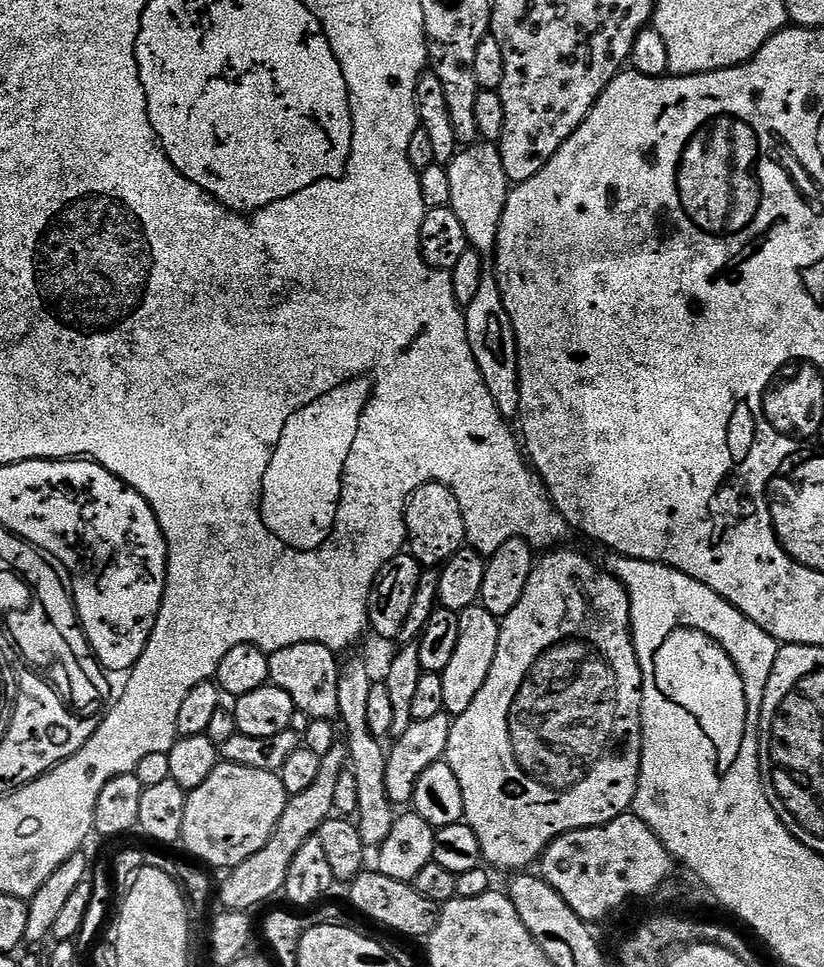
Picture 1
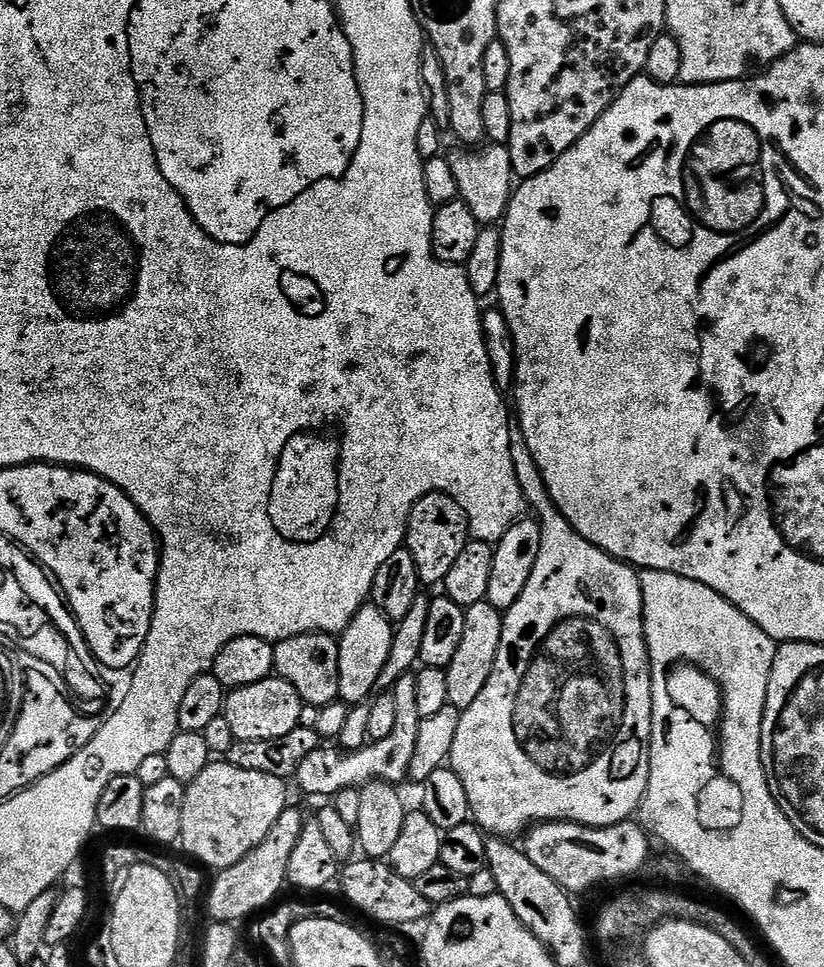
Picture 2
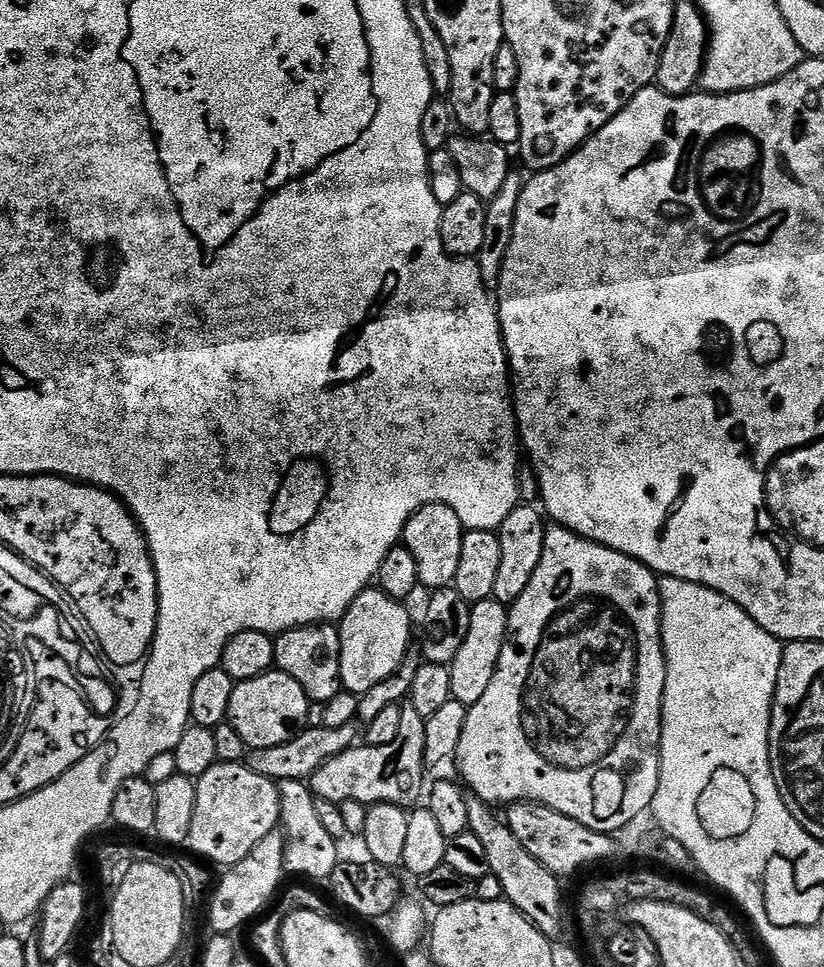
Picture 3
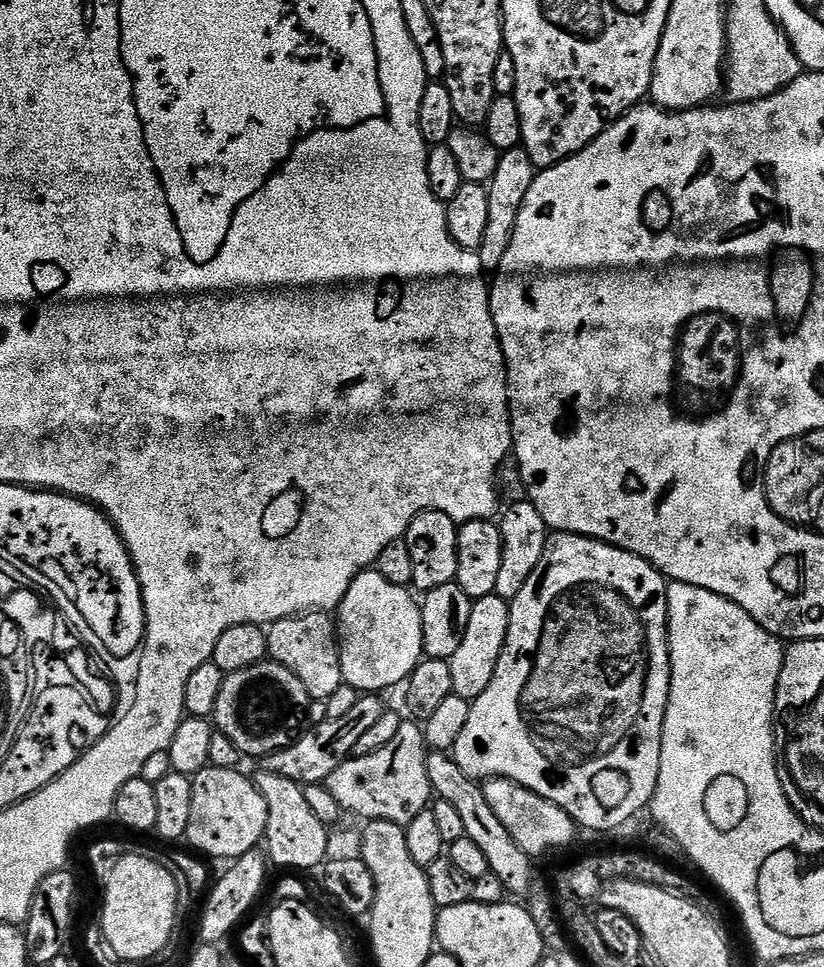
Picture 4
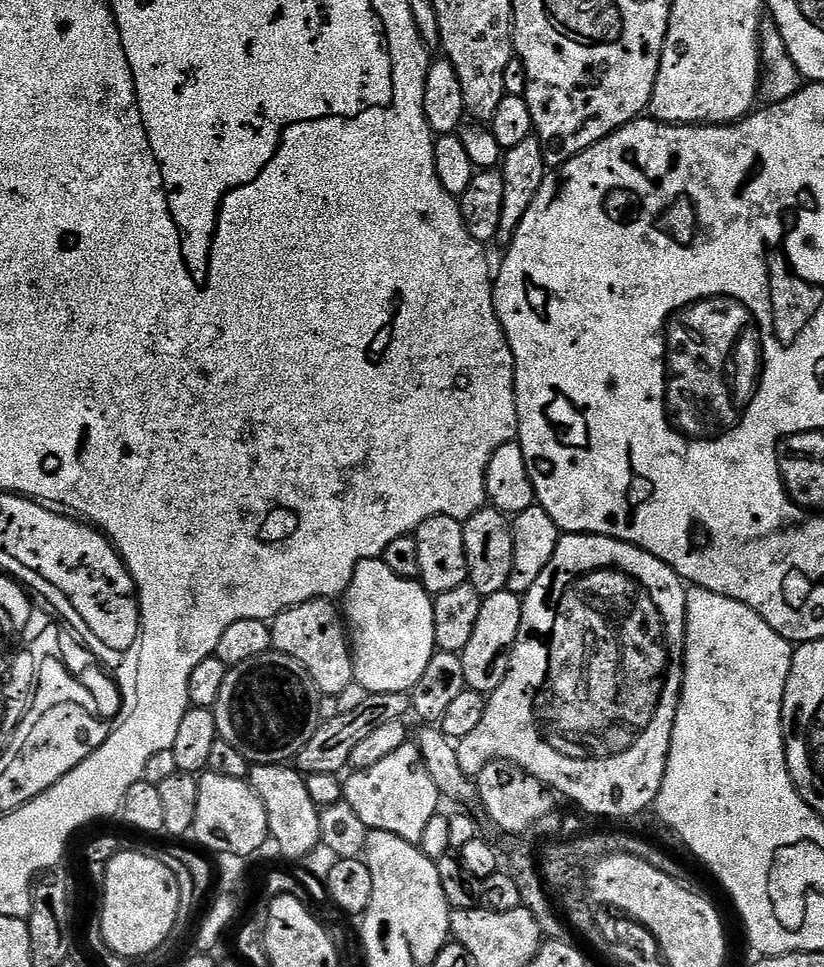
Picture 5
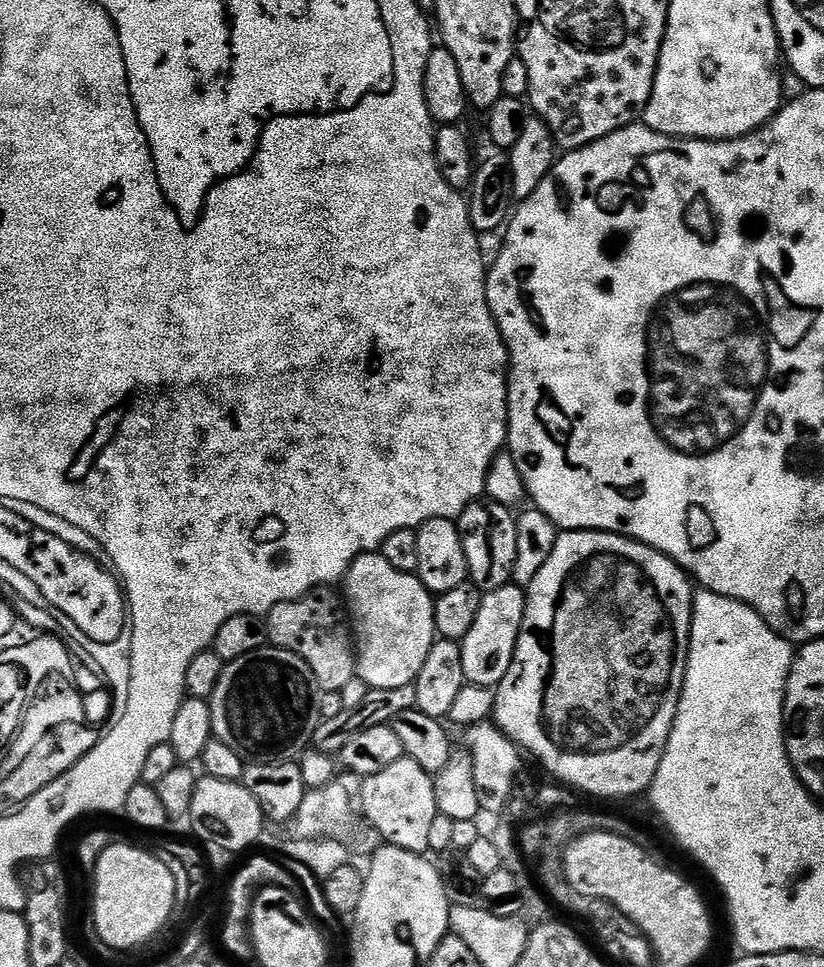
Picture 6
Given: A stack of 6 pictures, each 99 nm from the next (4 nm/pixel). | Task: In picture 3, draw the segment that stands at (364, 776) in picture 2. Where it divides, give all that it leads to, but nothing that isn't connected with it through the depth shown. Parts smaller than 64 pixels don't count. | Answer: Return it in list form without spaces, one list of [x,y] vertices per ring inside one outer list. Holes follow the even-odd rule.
[[[410,706],[401,707],[402,722],[398,738],[386,746],[353,746],[330,758],[313,774],[310,787],[316,800],[329,800],[340,805],[347,800],[374,804],[397,804],[402,809],[415,805],[421,799],[424,784],[424,750],[426,744],[425,720]]]

